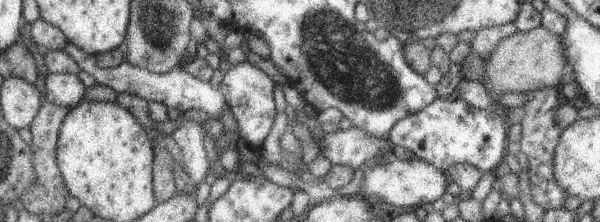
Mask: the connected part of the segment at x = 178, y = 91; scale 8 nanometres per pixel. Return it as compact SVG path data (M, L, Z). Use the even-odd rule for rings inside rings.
M67 43L63 51L68 52L80 64L80 67L82 68L82 70L92 75L95 78L96 83L101 83L101 84L110 86L111 88L114 88L119 94L129 93L132 95L142 96L143 98L146 98L149 102L159 101L160 103L163 103L169 106L169 108L171 107L177 108L177 110L179 110L180 112L187 111L189 108L193 108L193 110L201 110L202 112L204 111L207 114L207 116L209 116L209 118L217 118L217 116L219 116L221 112L225 112L225 108L228 108L229 111L231 111L230 107L228 106L227 99L225 98L224 92L220 89L219 86L216 87L216 86L213 86L213 84L209 84L209 81L204 82L195 78L195 76L192 76L191 74L189 74L189 72L185 72L184 68L181 68L181 66L175 67L173 70L170 70L169 72L166 72L166 73L154 73L154 72L151 72L150 70L147 70L141 67L136 67L134 64L131 64L129 61L125 61L123 64L120 64L119 66L116 66L116 67L103 68L99 64L99 61L96 55L90 55L88 52L85 52L85 50L83 50L82 48L75 46L75 44L73 43Z

